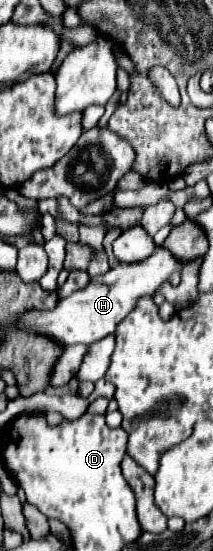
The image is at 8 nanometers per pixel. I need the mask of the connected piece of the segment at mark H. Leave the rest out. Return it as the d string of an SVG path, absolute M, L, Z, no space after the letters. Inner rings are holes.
M158 245L156 251L146 257L146 261L134 261L132 265L122 265L110 269L108 273L90 279L88 287L82 291L72 293L66 299L60 299L56 309L52 311L26 311L18 325L28 329L28 331L38 331L42 335L48 335L56 339L62 345L74 345L74 343L84 343L92 345L94 341L104 339L106 335L114 333L118 323L130 315L130 309L142 299L142 297L154 297L154 293L160 291L164 283L170 281L174 273L182 273L184 261L174 257L164 245Z

